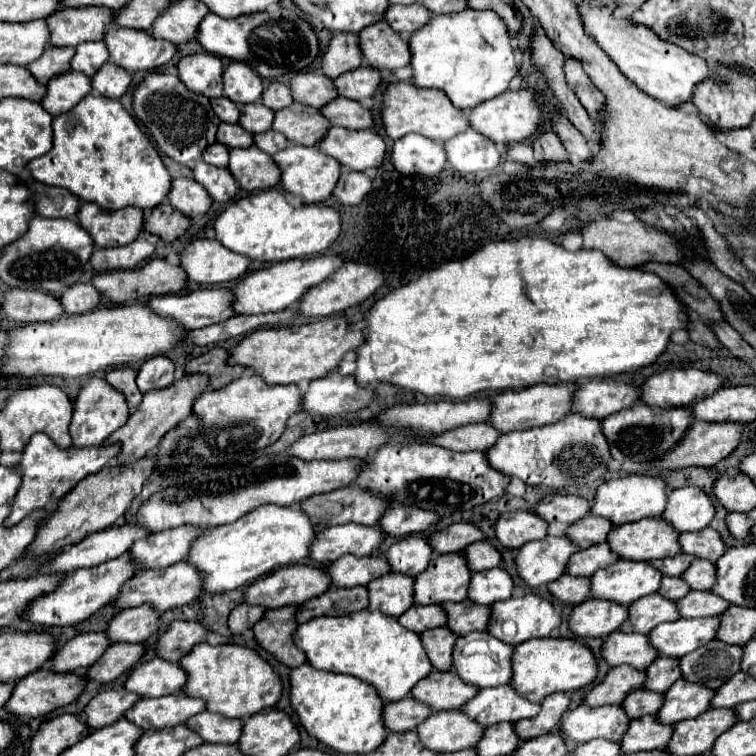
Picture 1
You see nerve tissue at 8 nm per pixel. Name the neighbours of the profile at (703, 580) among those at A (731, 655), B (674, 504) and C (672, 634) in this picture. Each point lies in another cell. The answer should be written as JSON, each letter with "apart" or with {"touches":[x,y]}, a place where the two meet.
{"A":"apart","B":"apart","C":"apart"}

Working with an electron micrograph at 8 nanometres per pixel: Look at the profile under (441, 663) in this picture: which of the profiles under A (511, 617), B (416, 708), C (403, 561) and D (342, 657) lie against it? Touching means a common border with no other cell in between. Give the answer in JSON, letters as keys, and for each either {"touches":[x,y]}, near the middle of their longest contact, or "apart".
{"A":"apart","B":"apart","C":"apart","D":{"touches":[425,652]}}

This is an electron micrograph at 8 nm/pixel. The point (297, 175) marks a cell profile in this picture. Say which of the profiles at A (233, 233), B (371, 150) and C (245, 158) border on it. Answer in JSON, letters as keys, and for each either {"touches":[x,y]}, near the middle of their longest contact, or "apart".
{"A":{"touches":[313,203]},"B":{"touches":[329,156]},"C":{"touches":[278,168]}}

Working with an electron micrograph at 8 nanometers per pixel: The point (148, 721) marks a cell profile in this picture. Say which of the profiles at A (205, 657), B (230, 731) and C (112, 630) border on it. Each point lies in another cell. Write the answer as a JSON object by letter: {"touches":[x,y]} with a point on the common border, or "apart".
{"A":{"touches":[195,697]},"B":{"touches":[193,716]},"C":"apart"}

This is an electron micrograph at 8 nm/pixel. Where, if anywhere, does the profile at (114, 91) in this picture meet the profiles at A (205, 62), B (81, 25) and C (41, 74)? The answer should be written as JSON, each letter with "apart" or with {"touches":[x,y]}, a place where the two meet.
{"A":"apart","B":"apart","C":"apart"}

